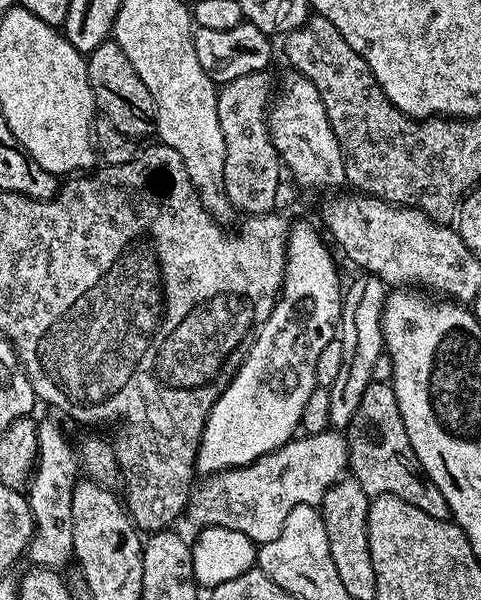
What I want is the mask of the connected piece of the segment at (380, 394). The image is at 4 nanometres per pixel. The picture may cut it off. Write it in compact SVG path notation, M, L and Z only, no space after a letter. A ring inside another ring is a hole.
M375 381L363 389L359 397L359 406L351 417L351 426L345 429L347 448L349 450L349 473L357 483L367 492L368 498L385 495L383 487L385 481L395 481L393 475L399 471L397 467L403 467L417 485L415 495L407 495L405 503L413 503L413 507L421 507L425 515L433 515L433 519L448 520L451 517L451 508L445 507L445 499L433 491L434 483L428 479L421 467L421 463L411 444L409 435L403 426L403 420L399 414L399 404L395 398L395 386L383 381ZM387 473L387 479L385 479Z

